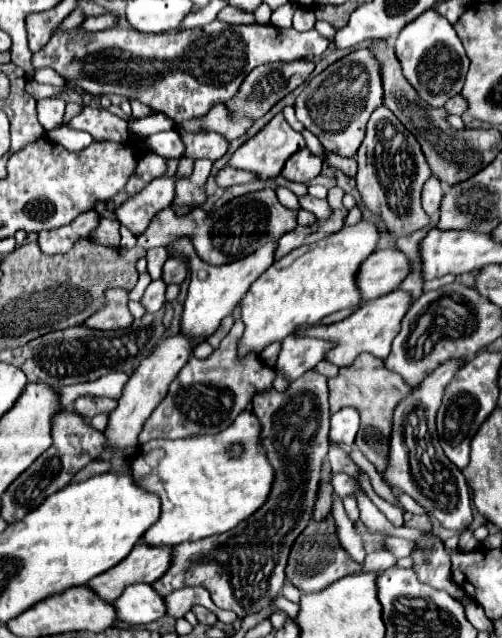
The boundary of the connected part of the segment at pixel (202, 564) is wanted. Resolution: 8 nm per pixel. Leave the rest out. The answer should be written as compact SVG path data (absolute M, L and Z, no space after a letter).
M309 370L285 392L267 390L255 394L253 406L255 416L263 426L259 444L267 448L267 458L275 472L265 504L229 532L173 546L173 564L169 566L169 572L151 584L161 596L185 586L205 586L215 606L233 610L239 618L261 612L279 596L285 580L289 548L313 518L323 460L329 450L327 434L331 412L327 378Z

